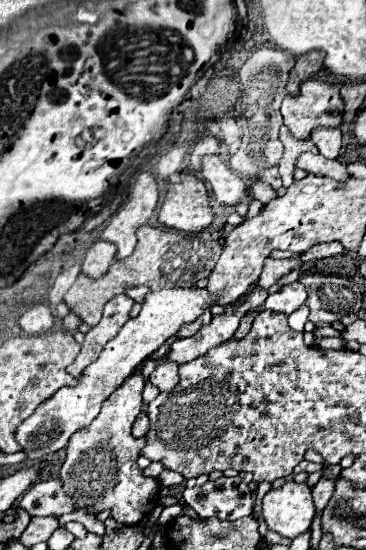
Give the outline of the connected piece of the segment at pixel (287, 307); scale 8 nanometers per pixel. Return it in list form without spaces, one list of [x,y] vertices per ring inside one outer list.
[[[296,281],[296,283],[282,287],[278,293],[268,295],[268,299],[264,301],[264,309],[290,315],[298,307],[302,307],[304,301],[306,301],[306,287],[300,281]]]

